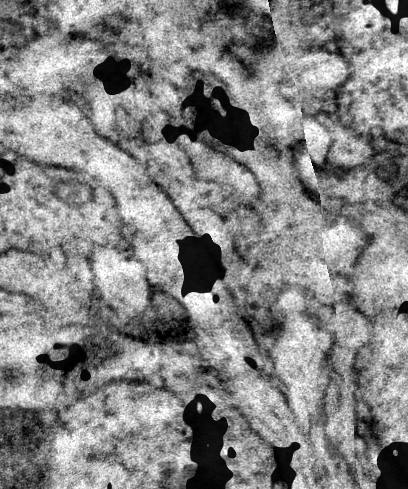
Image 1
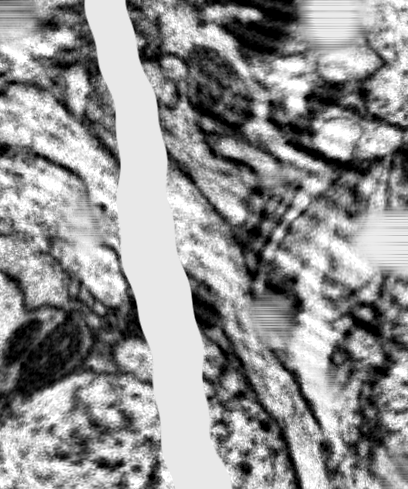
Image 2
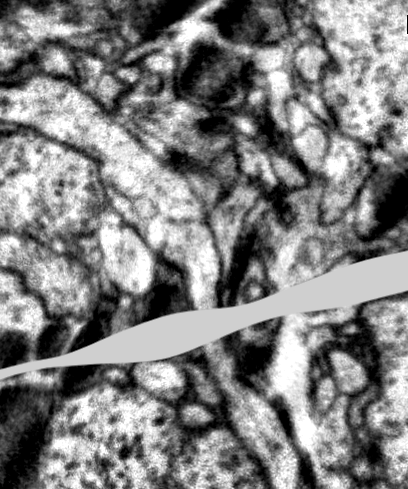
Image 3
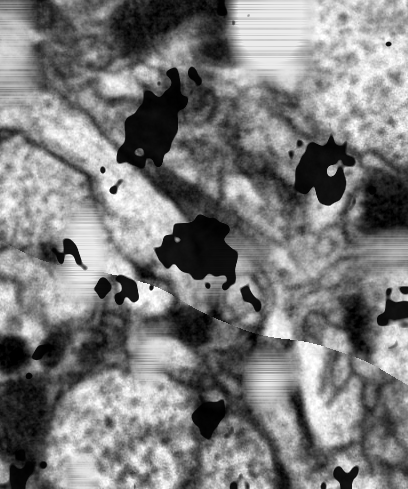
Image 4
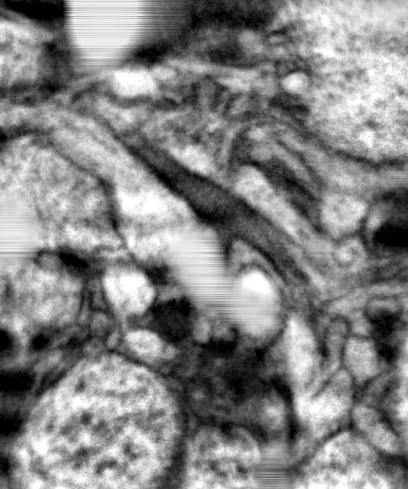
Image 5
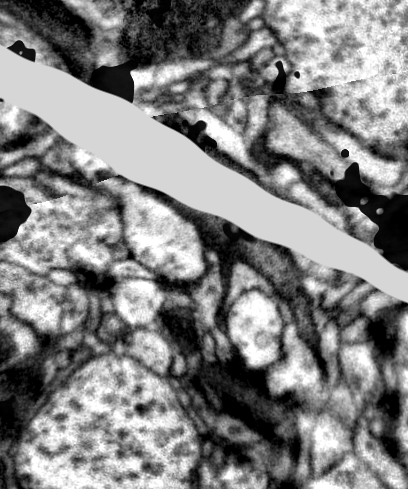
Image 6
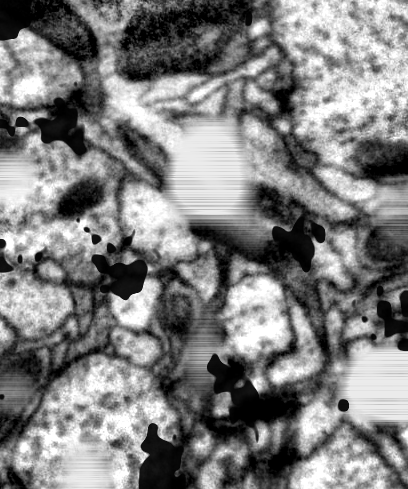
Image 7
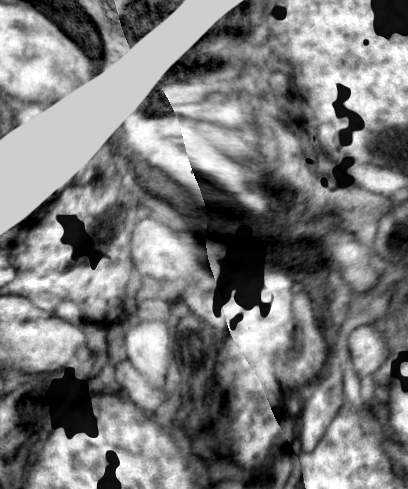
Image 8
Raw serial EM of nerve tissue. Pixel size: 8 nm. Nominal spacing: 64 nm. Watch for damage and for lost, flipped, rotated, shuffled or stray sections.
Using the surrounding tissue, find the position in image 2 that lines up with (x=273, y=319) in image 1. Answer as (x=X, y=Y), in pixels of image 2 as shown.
(x=290, y=304)

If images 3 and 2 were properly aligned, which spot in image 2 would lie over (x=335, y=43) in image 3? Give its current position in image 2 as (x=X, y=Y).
(x=369, y=39)

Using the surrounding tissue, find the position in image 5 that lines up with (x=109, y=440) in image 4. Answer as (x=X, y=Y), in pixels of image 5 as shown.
(x=85, y=436)

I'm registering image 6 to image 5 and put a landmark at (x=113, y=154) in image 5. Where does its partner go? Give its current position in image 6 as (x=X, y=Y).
(x=124, y=186)

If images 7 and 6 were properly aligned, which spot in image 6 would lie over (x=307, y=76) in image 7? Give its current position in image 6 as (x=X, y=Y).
(x=292, y=63)

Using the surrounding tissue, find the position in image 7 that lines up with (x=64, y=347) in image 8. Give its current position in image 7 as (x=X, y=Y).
(x=50, y=313)

